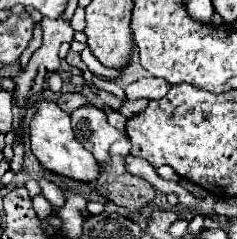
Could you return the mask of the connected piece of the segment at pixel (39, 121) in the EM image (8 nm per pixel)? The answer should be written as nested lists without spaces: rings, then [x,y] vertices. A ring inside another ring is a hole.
[[[38,100],[34,102],[34,116],[30,122],[30,148],[42,168],[58,174],[58,176],[68,176],[80,182],[94,182],[100,174],[98,162],[94,162],[94,156],[74,138],[72,126],[70,126],[70,116],[58,108],[58,104],[48,102],[48,100]]]

